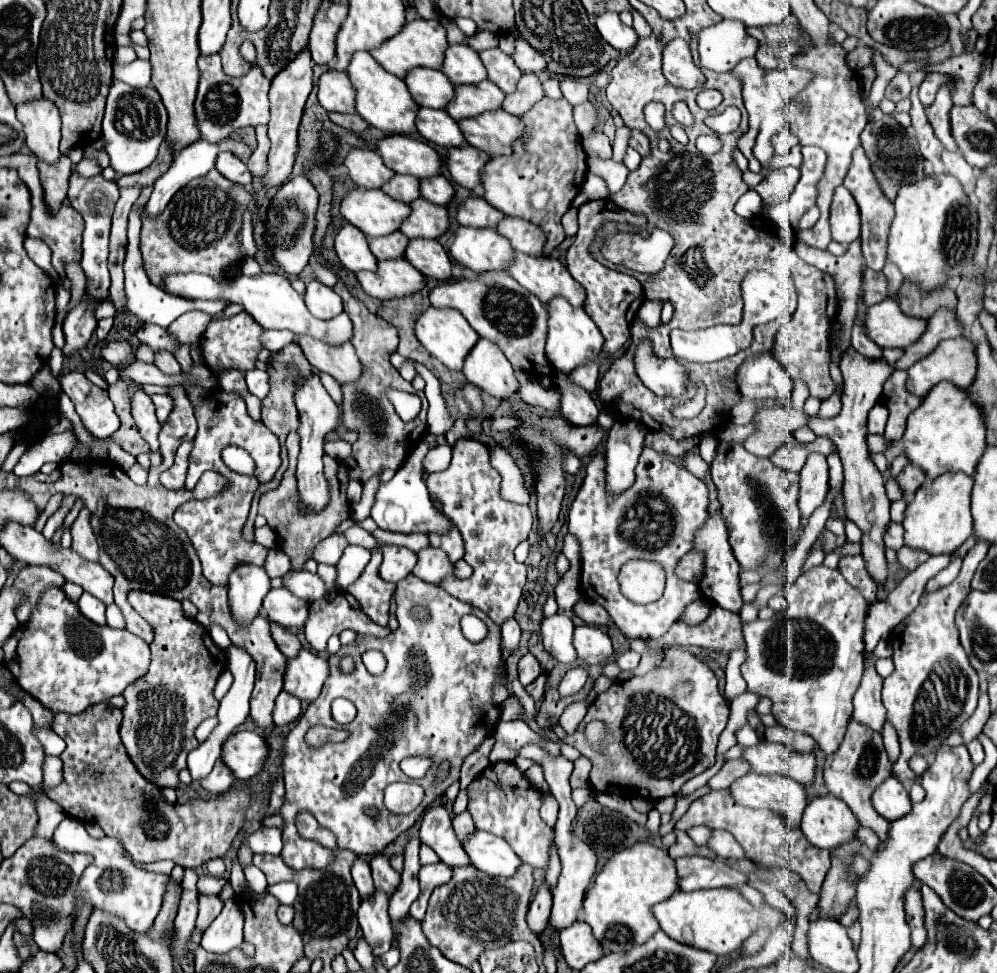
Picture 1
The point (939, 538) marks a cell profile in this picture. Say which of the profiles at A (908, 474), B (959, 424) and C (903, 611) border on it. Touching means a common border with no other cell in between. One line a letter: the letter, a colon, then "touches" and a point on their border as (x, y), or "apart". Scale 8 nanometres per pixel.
A: touches (918, 488)
B: touches (952, 472)
C: touches (940, 554)

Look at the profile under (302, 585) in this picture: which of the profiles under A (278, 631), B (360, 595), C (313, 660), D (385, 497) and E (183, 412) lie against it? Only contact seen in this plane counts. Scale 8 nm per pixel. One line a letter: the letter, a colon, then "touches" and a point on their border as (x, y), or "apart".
A: apart
B: apart
C: apart
D: apart
E: apart

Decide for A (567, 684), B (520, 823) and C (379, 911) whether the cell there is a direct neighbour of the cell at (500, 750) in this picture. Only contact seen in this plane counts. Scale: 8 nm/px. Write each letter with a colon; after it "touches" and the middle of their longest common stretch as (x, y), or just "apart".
A: apart
B: touches (501, 761)
C: apart

